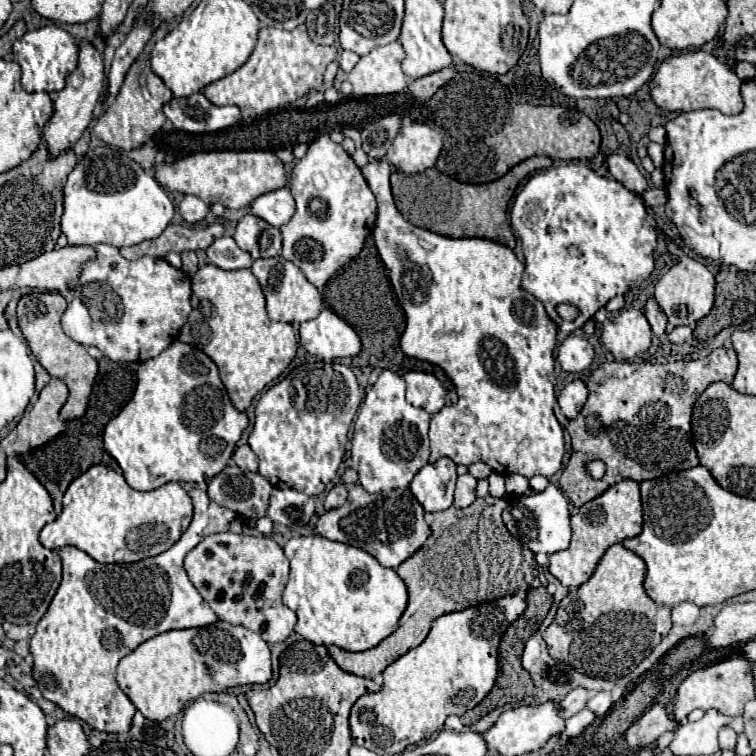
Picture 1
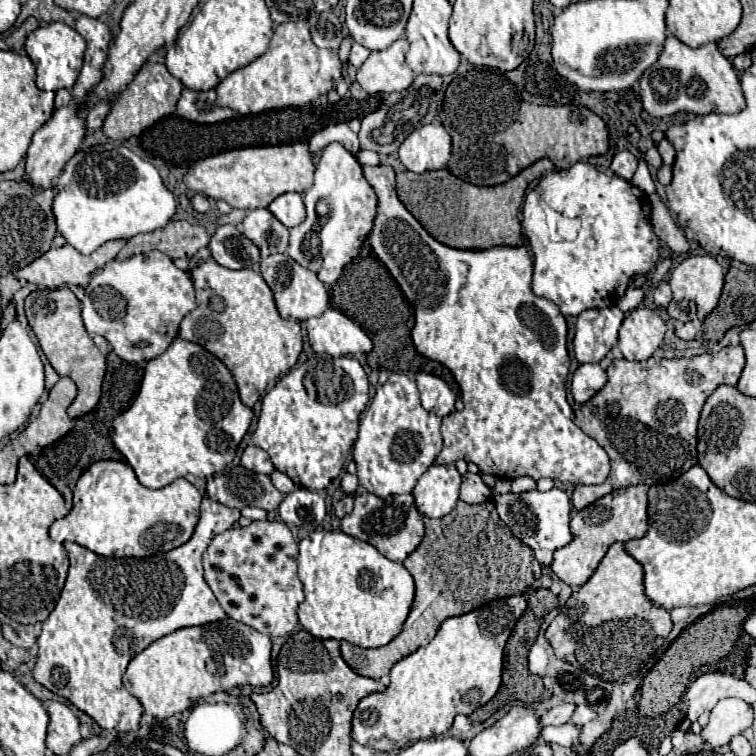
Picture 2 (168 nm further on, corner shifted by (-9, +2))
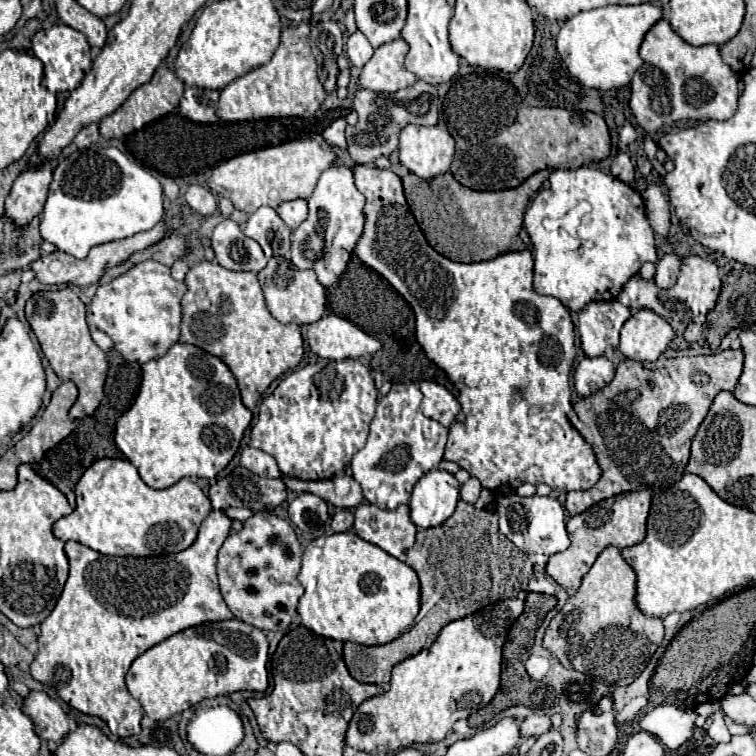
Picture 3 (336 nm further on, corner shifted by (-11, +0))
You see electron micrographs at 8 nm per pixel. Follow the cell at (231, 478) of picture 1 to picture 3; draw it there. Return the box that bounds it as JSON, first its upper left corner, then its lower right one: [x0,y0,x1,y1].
[209,466,287,512]

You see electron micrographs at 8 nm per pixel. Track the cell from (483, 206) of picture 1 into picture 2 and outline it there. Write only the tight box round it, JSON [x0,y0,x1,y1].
[397,158,553,250]

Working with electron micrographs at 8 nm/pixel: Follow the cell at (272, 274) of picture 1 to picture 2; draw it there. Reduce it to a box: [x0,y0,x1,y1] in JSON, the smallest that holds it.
[261,254,329,322]

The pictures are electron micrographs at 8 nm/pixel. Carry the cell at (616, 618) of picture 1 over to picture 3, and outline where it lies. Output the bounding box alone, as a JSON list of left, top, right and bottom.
[543,546,665,686]

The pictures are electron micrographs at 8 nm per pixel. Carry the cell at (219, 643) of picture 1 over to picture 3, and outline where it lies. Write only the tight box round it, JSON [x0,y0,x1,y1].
[127,618,269,722]

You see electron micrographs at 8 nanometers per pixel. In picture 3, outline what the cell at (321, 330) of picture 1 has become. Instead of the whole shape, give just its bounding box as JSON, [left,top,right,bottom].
[307,314,381,360]

